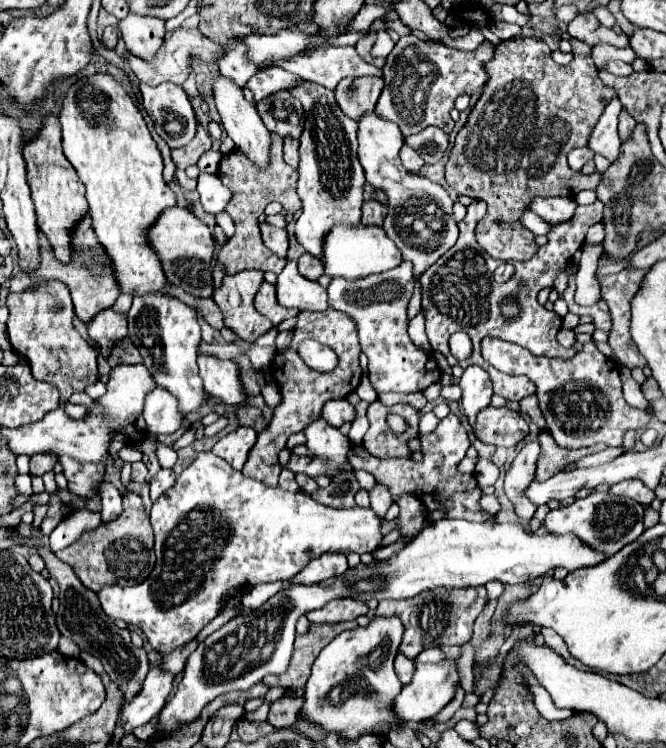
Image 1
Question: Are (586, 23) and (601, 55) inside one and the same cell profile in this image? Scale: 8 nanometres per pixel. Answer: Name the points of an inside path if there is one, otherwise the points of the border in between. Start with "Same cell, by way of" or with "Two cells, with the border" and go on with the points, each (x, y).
Two cells, with the border (592, 47), (595, 44), (601, 42), (612, 44), (616, 47), (627, 47), (628, 45), (630, 45)

